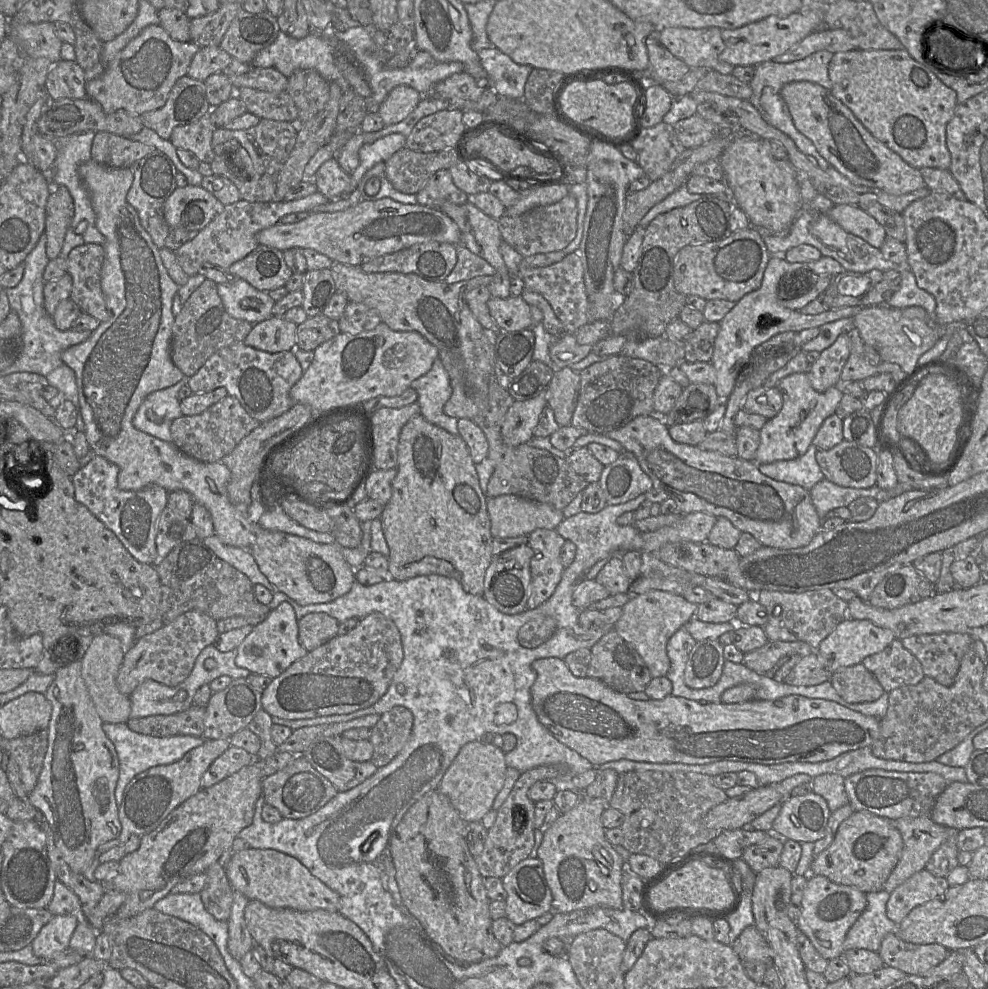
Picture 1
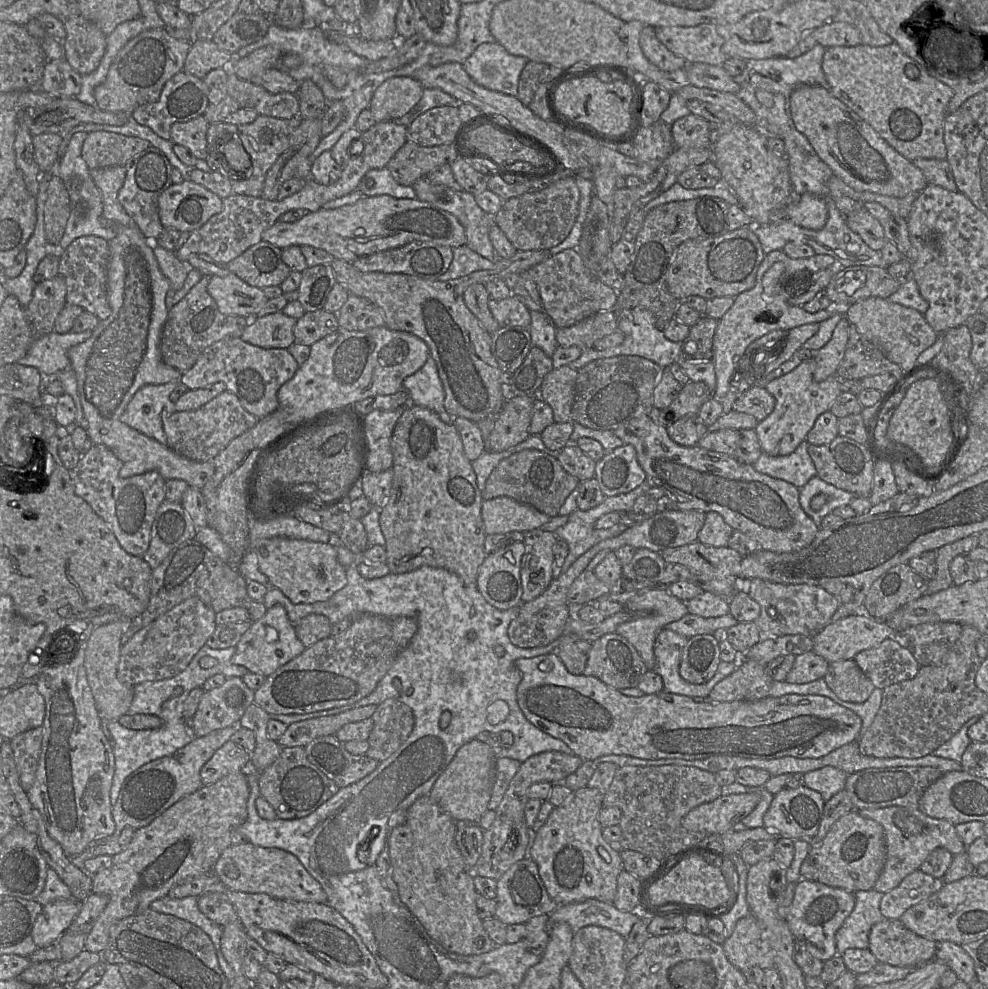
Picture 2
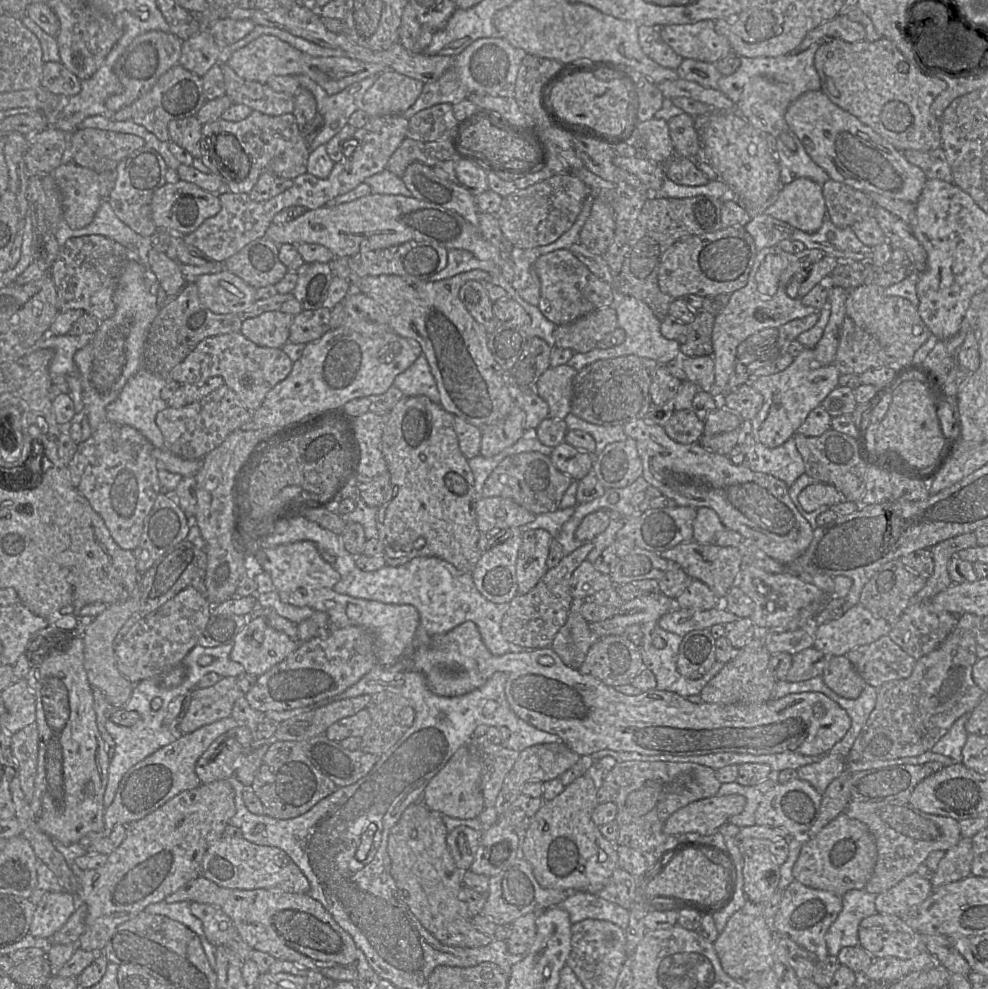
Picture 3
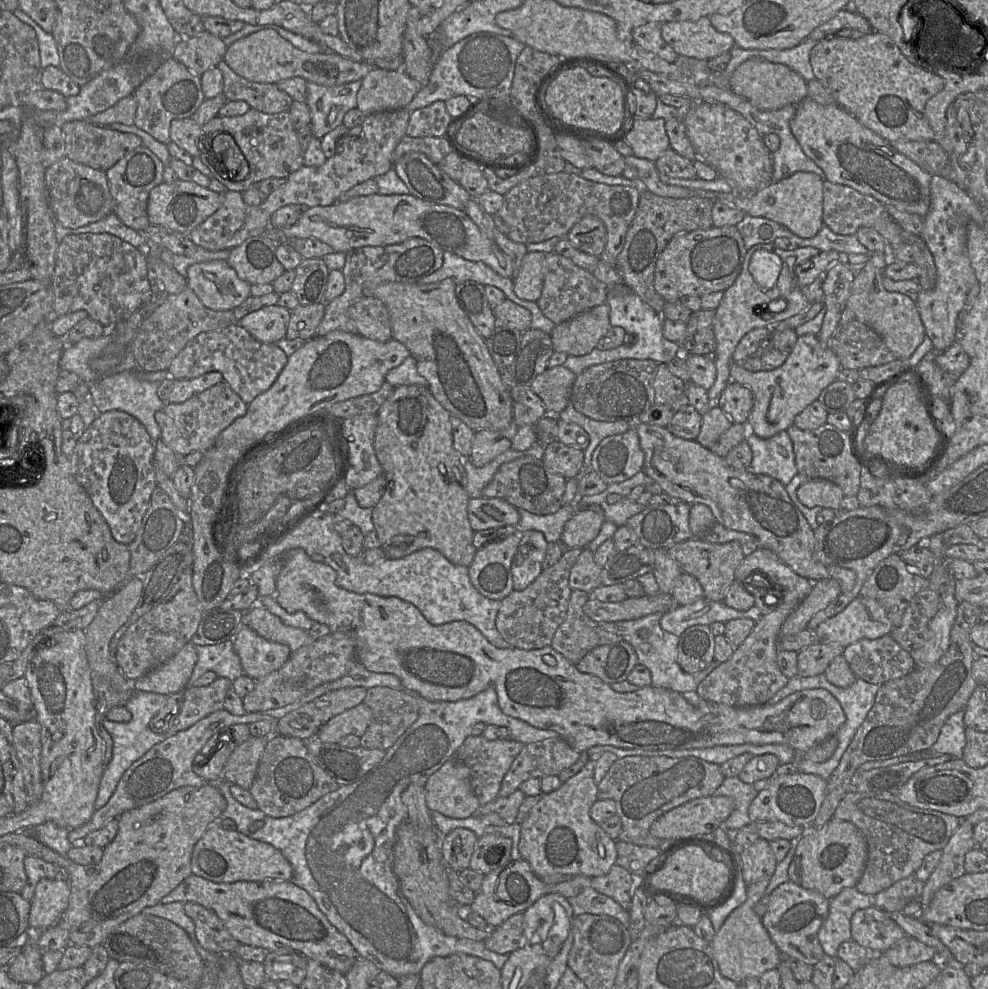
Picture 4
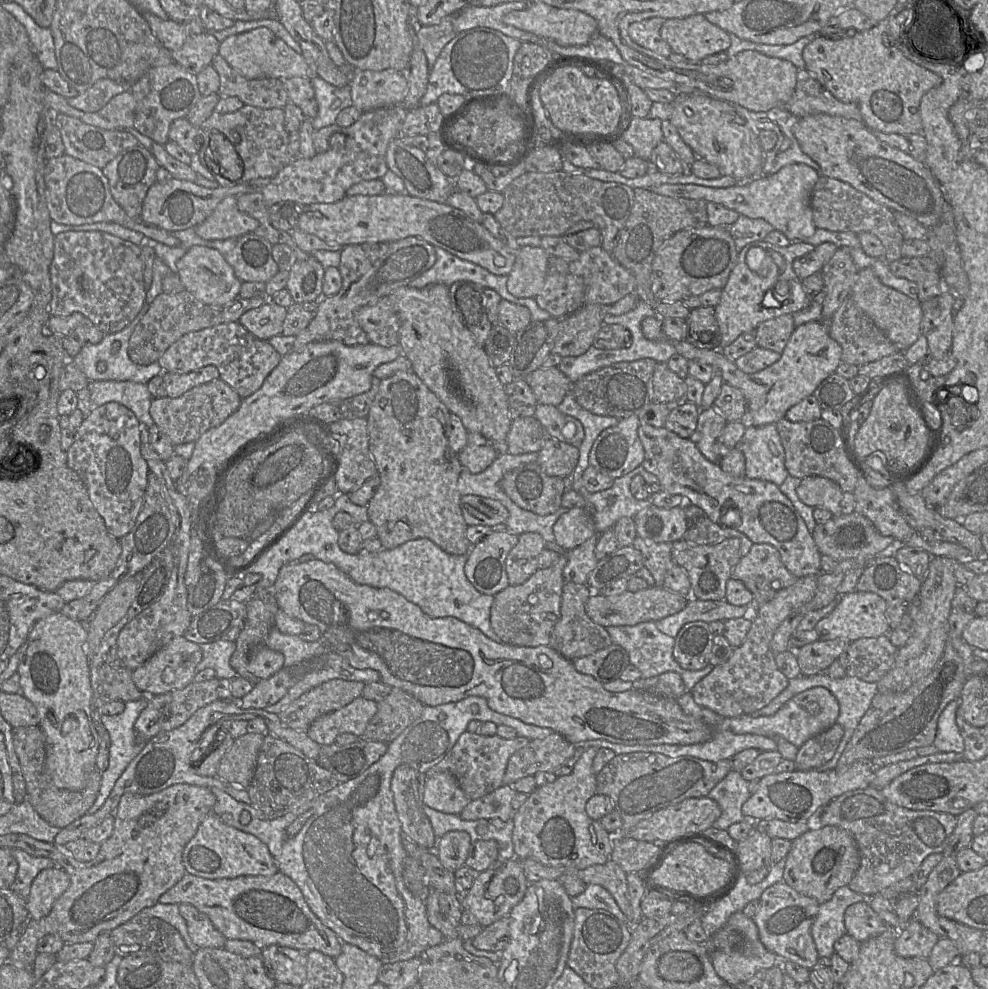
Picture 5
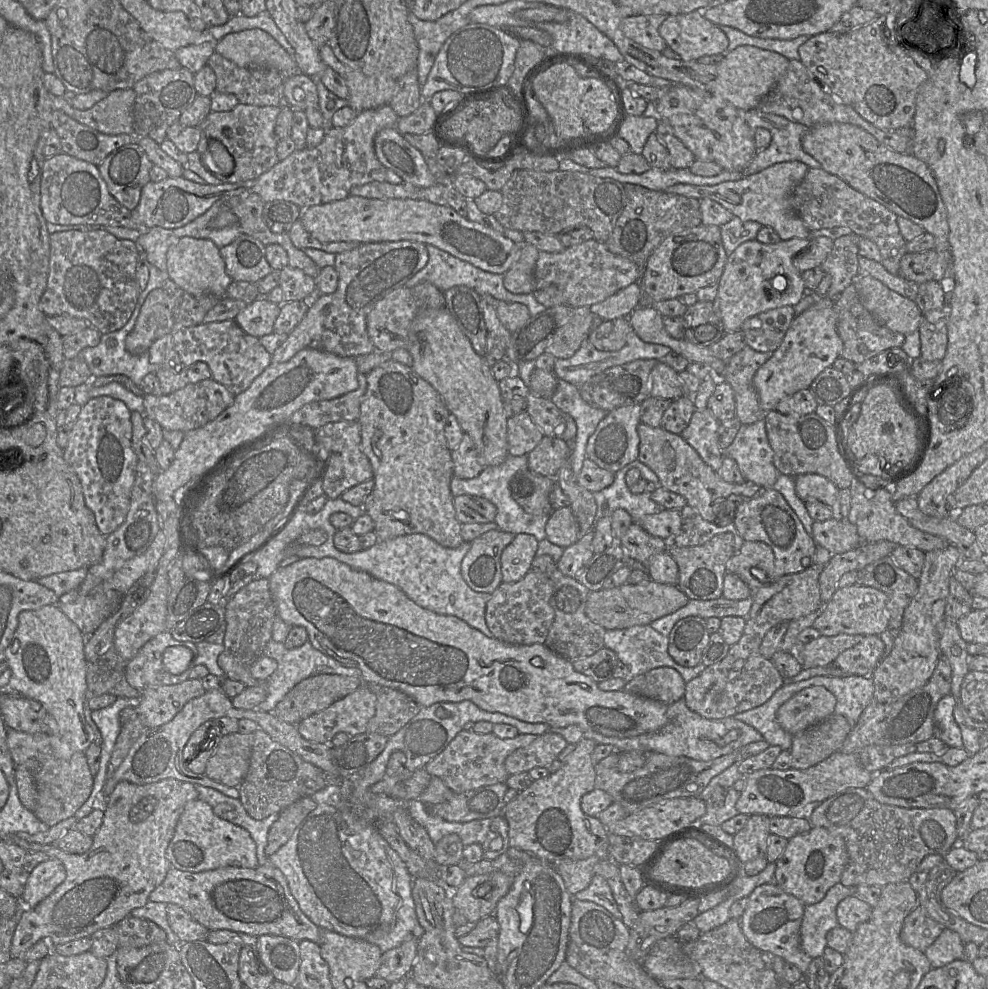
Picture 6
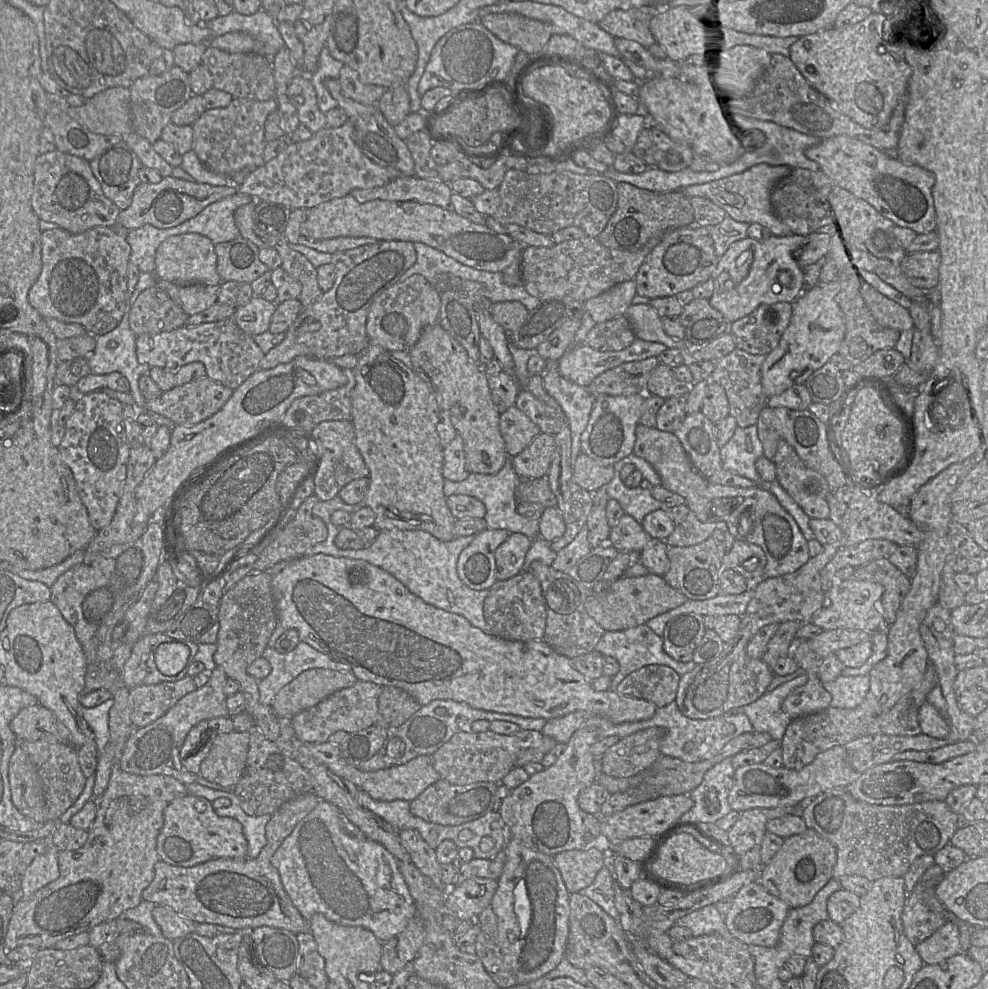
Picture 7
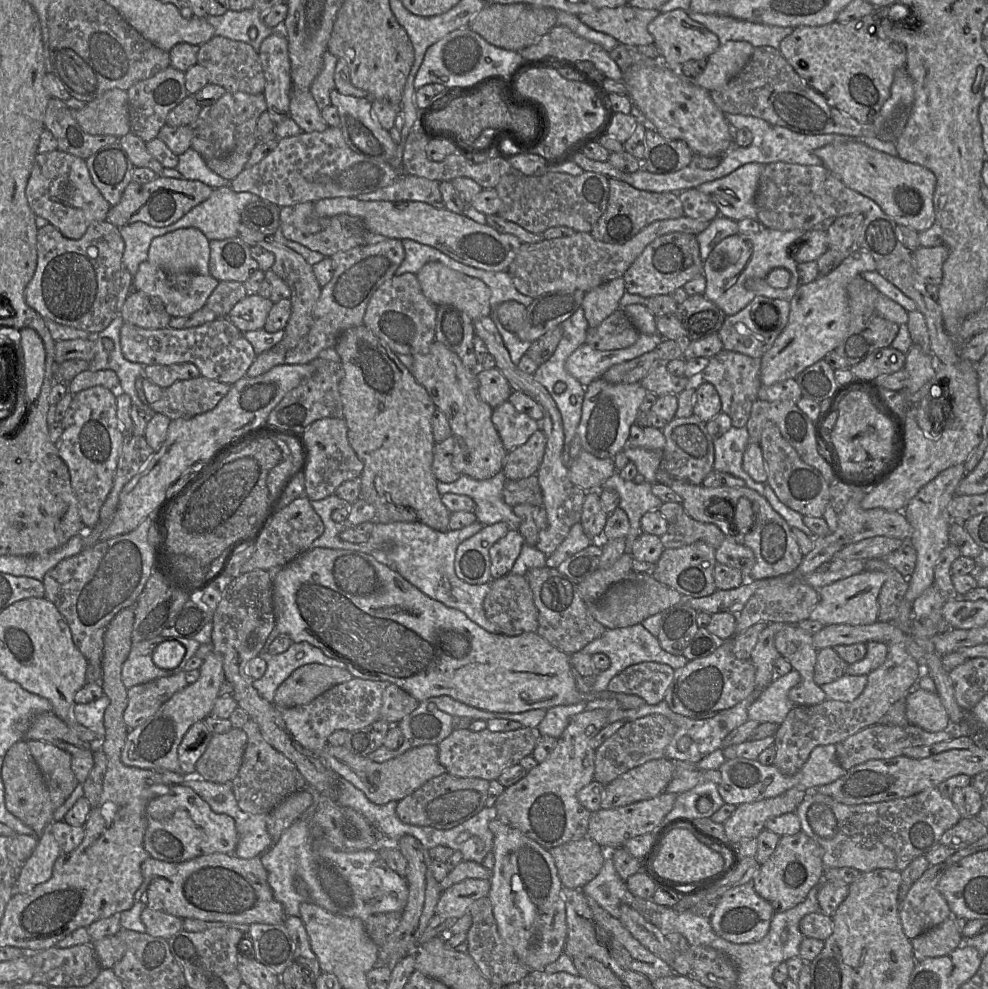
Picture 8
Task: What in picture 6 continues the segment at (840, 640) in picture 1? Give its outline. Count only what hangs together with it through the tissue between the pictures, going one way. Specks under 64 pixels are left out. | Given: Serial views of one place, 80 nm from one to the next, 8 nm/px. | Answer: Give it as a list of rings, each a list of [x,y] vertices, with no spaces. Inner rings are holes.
[[[859,584],[838,588],[831,600],[822,606],[813,627],[823,636],[835,636],[842,633],[879,636],[889,629],[887,596],[878,589]]]

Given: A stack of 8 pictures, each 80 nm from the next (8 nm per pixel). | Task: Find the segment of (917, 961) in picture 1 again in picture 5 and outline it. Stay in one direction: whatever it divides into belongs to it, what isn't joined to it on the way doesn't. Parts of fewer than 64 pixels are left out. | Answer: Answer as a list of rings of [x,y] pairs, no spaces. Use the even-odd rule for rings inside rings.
[[[864,901],[851,904],[844,913],[846,931],[858,942],[865,942],[873,937],[893,930]]]

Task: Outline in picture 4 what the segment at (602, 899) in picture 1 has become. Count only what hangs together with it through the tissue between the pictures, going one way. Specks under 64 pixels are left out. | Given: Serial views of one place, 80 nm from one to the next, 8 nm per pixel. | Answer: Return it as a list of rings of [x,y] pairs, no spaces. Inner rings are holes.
[[[590,758],[578,773],[564,781],[558,789],[539,795],[538,802],[520,823],[518,850],[521,858],[530,864],[533,873],[540,879],[549,875],[603,876],[616,863],[616,840],[604,832],[590,815],[590,808],[598,799],[598,786],[594,780],[595,759]]]

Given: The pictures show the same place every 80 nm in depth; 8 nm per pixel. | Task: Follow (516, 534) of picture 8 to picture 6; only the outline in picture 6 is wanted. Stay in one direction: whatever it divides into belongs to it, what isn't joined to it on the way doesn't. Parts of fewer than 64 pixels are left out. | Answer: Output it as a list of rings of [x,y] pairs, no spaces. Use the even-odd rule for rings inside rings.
[[[520,533],[501,553],[501,573],[505,583],[522,579],[530,570],[539,541],[531,534]]]

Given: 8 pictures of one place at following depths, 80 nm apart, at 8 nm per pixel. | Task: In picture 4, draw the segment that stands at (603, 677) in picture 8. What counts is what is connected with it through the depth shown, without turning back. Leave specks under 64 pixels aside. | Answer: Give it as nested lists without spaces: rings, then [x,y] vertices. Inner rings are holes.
[[[653,613],[639,619],[600,622],[599,627],[603,630],[617,635],[628,642],[635,650],[638,664],[647,667],[651,672],[651,685],[670,689],[675,692],[684,693],[695,691],[700,682],[708,676],[719,664],[712,662],[707,668],[697,673],[684,672],[677,662],[679,636],[665,631],[660,625],[660,619],[664,613]]]

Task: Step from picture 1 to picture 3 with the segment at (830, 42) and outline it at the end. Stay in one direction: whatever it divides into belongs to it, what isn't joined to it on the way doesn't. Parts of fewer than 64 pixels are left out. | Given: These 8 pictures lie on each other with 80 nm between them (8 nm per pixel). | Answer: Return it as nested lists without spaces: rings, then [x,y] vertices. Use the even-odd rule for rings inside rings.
[[[839,14],[811,30],[791,53],[799,53],[813,43],[822,44],[833,39],[846,42],[861,41],[865,39],[865,29],[859,22],[852,21],[844,14]]]

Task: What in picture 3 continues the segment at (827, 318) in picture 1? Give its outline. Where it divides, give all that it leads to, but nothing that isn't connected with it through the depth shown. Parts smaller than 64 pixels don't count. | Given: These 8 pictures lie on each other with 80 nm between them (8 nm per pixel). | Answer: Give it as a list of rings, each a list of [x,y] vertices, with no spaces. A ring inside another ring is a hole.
[[[778,246],[758,250],[747,284],[730,294],[729,303],[715,317],[712,329],[712,347],[715,382],[710,393],[722,398],[733,372],[738,346],[749,336],[766,328],[779,328],[789,321],[803,318],[819,310],[806,306],[801,298],[791,298],[786,292],[786,283],[797,273],[806,271],[821,260],[826,253],[819,249],[805,249],[797,254],[788,253]]]

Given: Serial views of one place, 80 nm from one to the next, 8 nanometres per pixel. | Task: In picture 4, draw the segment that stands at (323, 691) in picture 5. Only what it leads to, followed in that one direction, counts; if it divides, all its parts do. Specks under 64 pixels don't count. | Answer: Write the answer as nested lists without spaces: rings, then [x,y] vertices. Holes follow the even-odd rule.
[[[350,687],[327,692],[277,720],[275,734],[310,740],[332,717],[363,703],[366,691]]]

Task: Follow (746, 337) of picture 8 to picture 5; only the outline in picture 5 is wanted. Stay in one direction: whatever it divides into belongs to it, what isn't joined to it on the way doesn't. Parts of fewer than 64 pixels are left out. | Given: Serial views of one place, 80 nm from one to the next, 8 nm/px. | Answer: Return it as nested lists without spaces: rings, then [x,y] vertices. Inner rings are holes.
[[[792,314],[766,320],[760,323],[754,331],[757,346],[782,353],[794,329]]]

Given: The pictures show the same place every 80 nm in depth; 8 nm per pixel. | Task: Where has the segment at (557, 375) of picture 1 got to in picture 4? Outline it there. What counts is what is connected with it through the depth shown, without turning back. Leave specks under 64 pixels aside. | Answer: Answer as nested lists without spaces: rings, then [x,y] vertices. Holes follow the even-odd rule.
[[[565,366],[547,368],[530,384],[530,388],[542,400],[547,414],[559,416],[570,403],[570,395],[576,375]]]

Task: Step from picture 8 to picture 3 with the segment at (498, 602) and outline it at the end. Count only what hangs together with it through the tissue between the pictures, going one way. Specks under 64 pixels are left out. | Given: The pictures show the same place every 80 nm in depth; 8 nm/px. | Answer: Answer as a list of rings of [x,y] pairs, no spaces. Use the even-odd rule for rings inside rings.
[[[584,543],[567,556],[559,564],[548,569],[539,582],[526,594],[517,594],[510,602],[509,608],[501,622],[501,632],[504,638],[516,645],[529,648],[545,648],[552,645],[555,635],[566,623],[572,596],[570,592],[571,579],[574,571],[587,559],[594,543]]]

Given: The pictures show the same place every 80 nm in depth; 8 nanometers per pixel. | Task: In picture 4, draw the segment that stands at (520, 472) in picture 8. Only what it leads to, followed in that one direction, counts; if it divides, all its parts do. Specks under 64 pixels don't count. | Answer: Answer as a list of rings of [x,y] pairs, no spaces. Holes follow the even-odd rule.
[[[554,440],[545,446],[542,461],[549,471],[566,479],[576,478],[583,467],[584,452]]]

